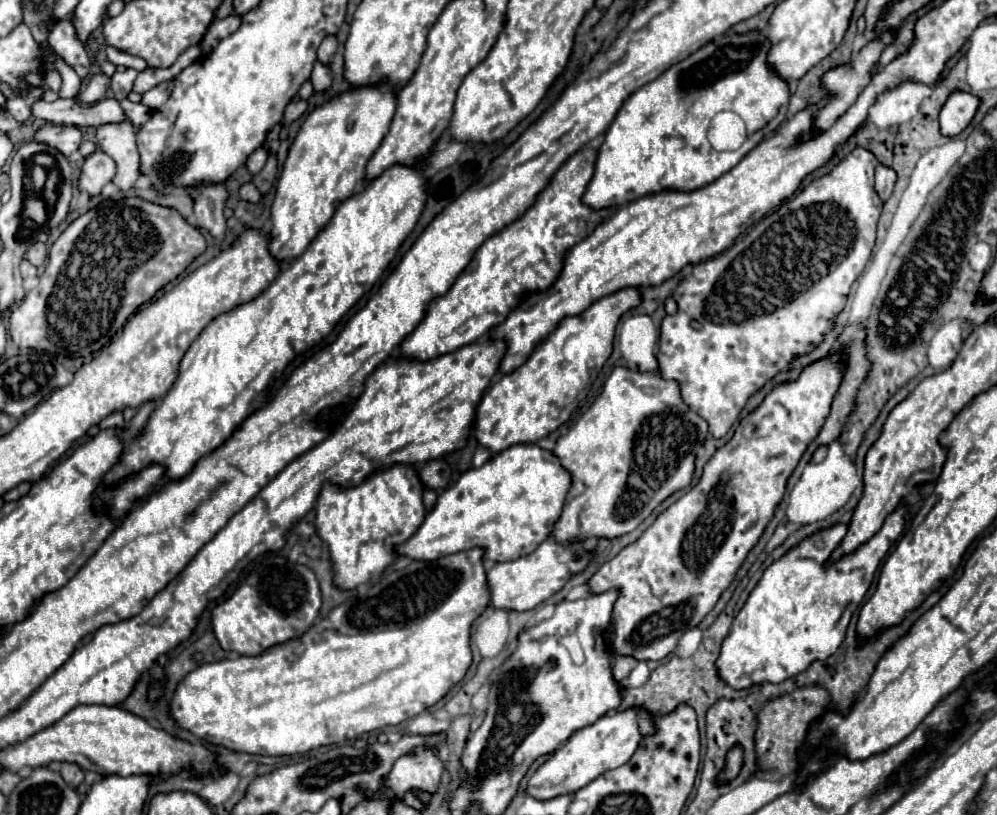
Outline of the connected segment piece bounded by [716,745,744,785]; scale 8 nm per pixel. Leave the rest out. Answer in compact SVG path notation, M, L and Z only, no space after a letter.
M734 745L728 753L726 753L726 765L724 769L718 773L716 777L716 785L726 785L730 783L732 779L738 777L740 769L744 765L744 749L740 745Z

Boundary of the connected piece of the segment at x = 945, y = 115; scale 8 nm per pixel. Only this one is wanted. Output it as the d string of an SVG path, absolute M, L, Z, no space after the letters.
M952 91L946 99L946 103L940 109L940 133L944 137L956 137L960 135L974 119L976 111L980 107L980 99L966 91Z

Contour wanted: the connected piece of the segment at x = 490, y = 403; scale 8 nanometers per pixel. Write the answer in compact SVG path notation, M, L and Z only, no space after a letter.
M632 287L602 297L582 315L566 317L556 331L532 351L522 367L498 377L476 409L474 437L478 445L496 455L518 443L536 443L564 425L608 361L618 319L638 303L640 295Z

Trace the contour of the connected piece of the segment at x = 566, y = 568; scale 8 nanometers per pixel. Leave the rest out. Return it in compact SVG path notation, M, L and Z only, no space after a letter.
M552 535L538 545L536 551L532 551L526 557L494 563L494 567L488 571L488 587L492 593L492 607L510 609L510 611L528 611L558 593L570 577L582 573L594 559L594 551L584 545L584 541L568 541L558 543Z

